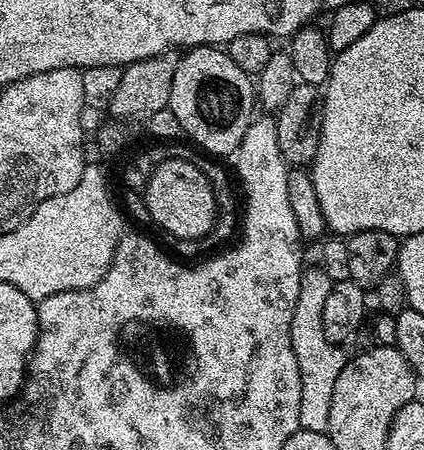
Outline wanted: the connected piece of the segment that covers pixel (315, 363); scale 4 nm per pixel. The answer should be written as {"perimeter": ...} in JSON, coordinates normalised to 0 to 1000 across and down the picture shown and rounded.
{"perimeter":[[[722,598],[705,631],[705,667],[696,667],[696,702],[686,702],[686,764],[710,838],[705,949],[733,960],[774,958],[790,844],[800,844],[800,827],[809,827],[818,802],[818,787],[804,780],[807,771],[783,760],[762,729],[762,676],[771,658],[781,658],[785,629],[764,598]]]}

